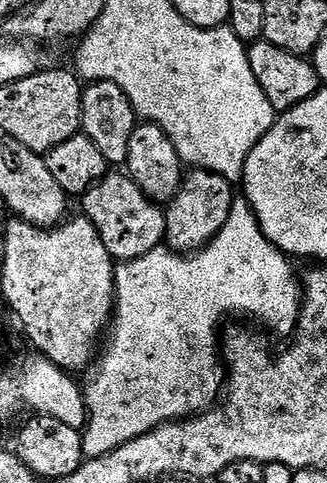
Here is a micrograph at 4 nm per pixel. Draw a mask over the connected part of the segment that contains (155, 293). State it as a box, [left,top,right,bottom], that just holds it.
[82,197,302,459]

